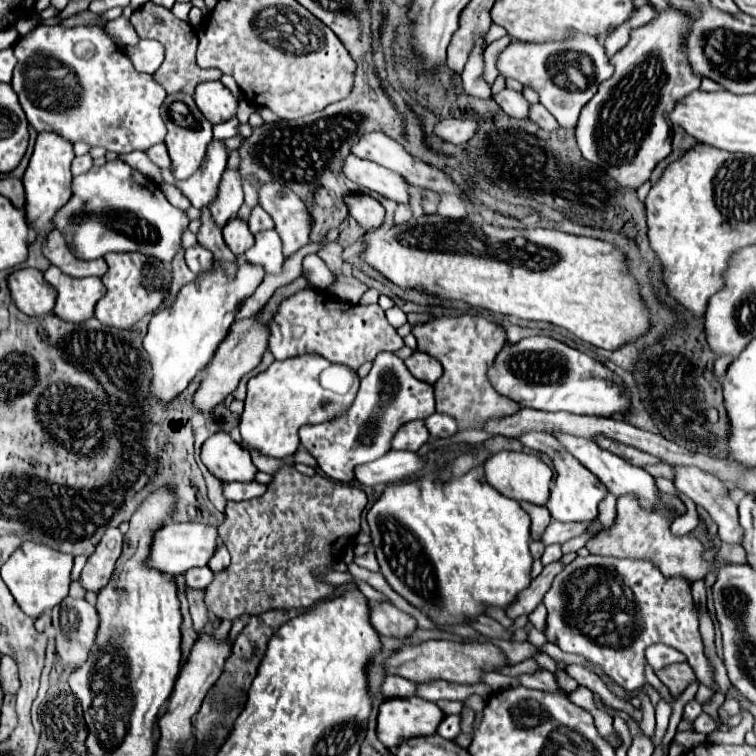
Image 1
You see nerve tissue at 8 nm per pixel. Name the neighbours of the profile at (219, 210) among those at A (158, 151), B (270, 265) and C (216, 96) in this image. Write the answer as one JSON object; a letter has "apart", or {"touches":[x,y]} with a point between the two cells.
{"A":"apart","B":"apart","C":"apart"}

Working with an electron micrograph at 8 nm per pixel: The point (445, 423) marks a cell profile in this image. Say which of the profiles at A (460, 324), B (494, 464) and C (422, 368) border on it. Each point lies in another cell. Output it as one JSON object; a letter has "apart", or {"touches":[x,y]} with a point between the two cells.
{"A":{"touches":[449,415]},"B":"apart","C":"apart"}

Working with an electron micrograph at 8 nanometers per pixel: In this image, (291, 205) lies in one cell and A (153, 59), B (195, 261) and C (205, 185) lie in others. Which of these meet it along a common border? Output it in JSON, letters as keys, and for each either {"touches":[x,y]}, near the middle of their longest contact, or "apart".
{"A":"apart","B":"apart","C":"apart"}

